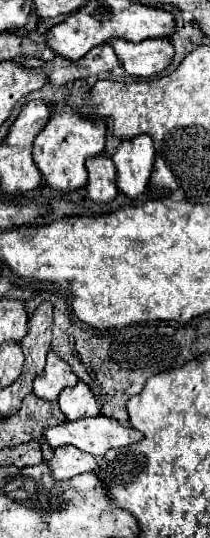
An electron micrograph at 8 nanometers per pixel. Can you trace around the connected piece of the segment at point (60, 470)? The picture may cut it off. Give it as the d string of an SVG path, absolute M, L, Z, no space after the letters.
M67 445L67 447L55 449L55 455L47 461L47 467L51 469L53 479L65 481L65 479L71 479L73 475L79 475L79 473L97 471L99 463L95 457L79 451L77 447Z

